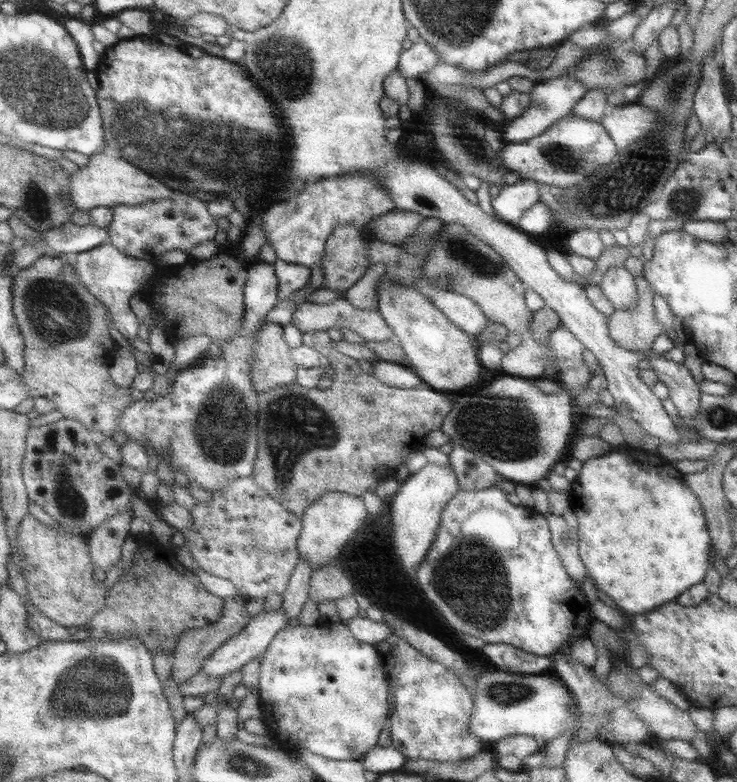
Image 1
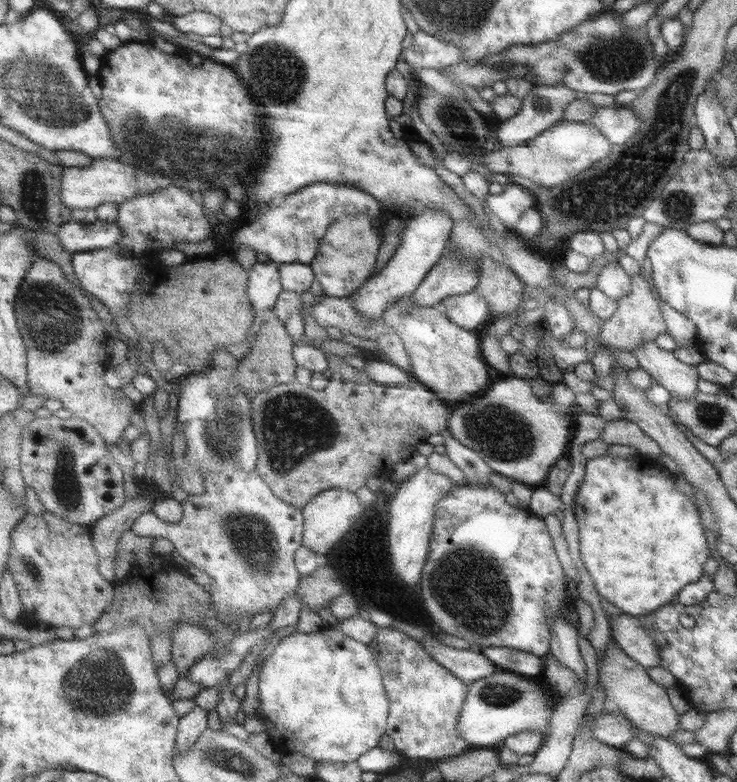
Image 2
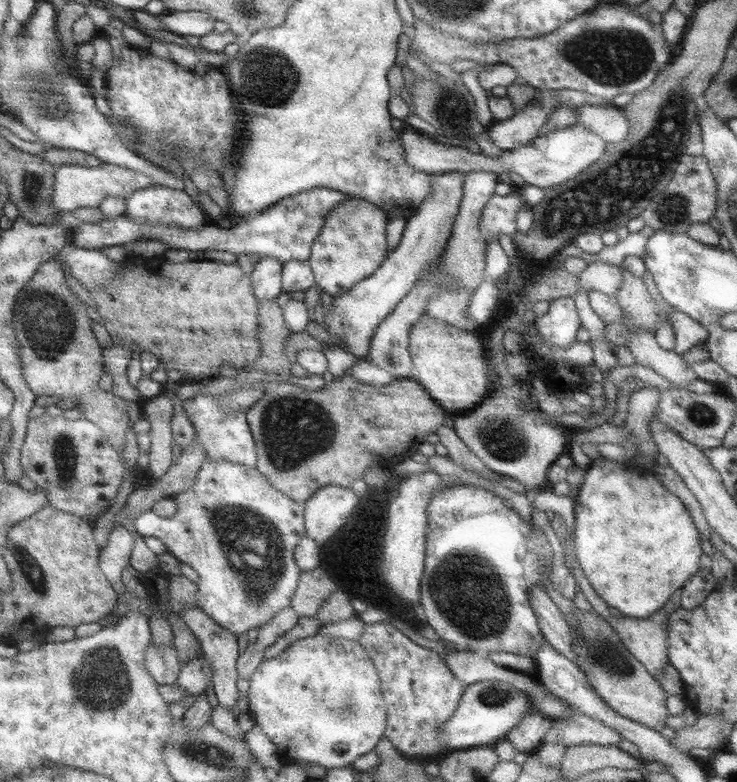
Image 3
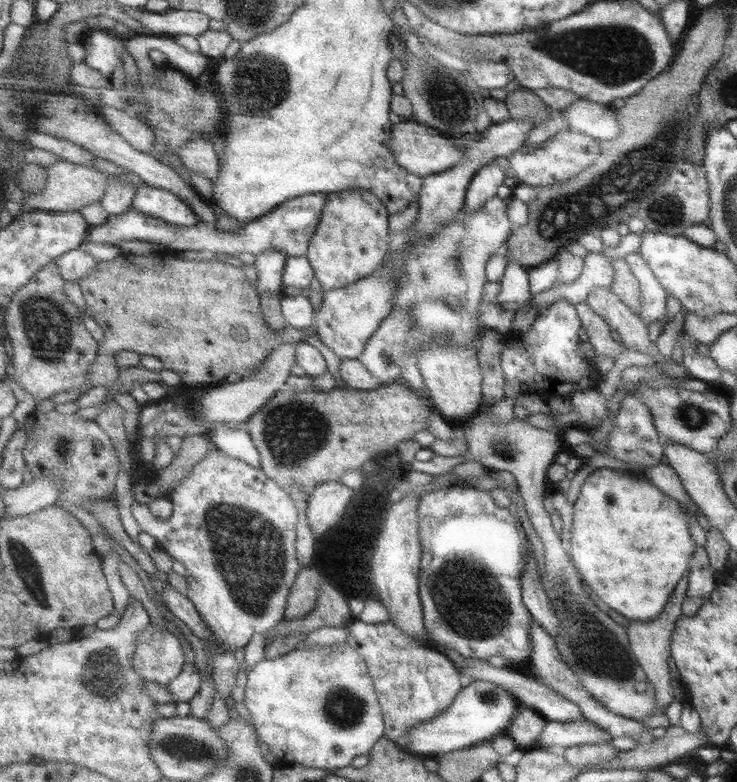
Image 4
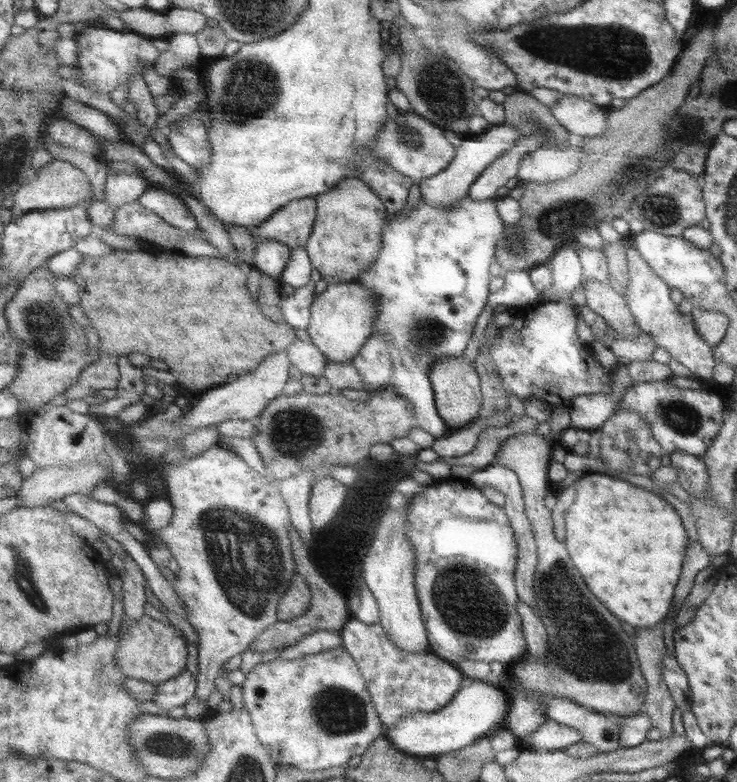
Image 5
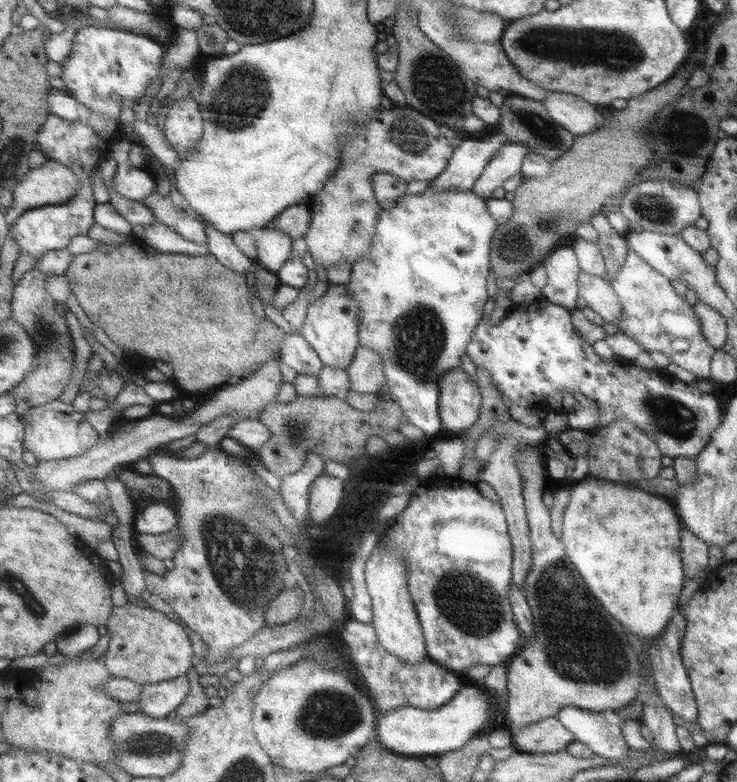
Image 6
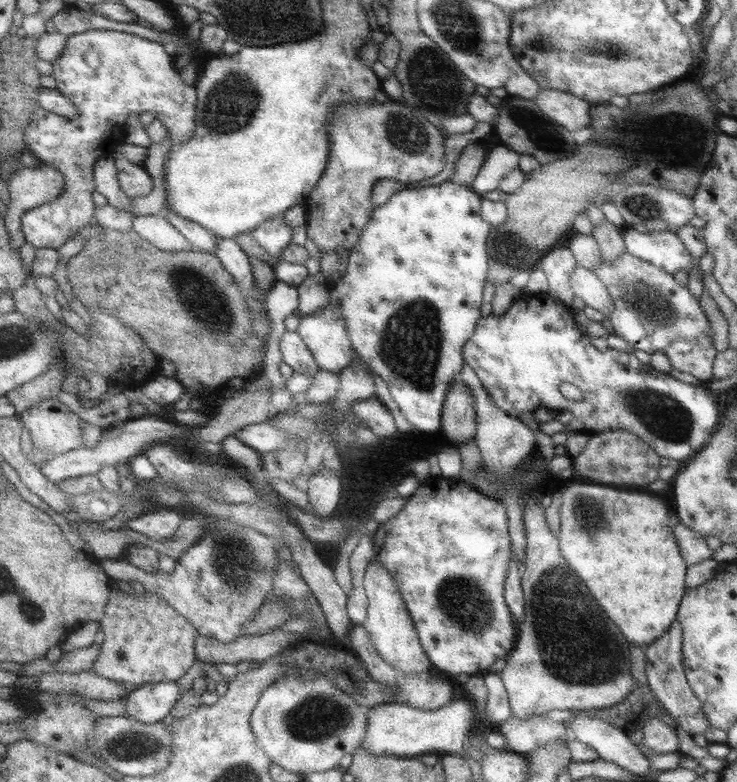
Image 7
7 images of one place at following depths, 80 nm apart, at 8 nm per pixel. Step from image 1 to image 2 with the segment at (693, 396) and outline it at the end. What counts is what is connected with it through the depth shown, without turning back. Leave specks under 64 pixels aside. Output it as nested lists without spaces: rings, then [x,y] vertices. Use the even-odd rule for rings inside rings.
[[[653,340],[642,342],[632,352],[654,382],[667,388],[678,398],[692,398],[699,390],[698,376],[694,366],[681,362],[674,351],[662,350]]]

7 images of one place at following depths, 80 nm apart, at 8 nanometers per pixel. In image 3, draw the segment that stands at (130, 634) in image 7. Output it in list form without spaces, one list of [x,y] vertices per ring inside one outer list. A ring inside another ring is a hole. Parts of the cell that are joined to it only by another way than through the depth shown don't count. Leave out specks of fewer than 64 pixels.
[[[153,640],[146,659],[150,674],[161,686],[174,685],[181,680],[184,664],[175,645],[156,645]]]

